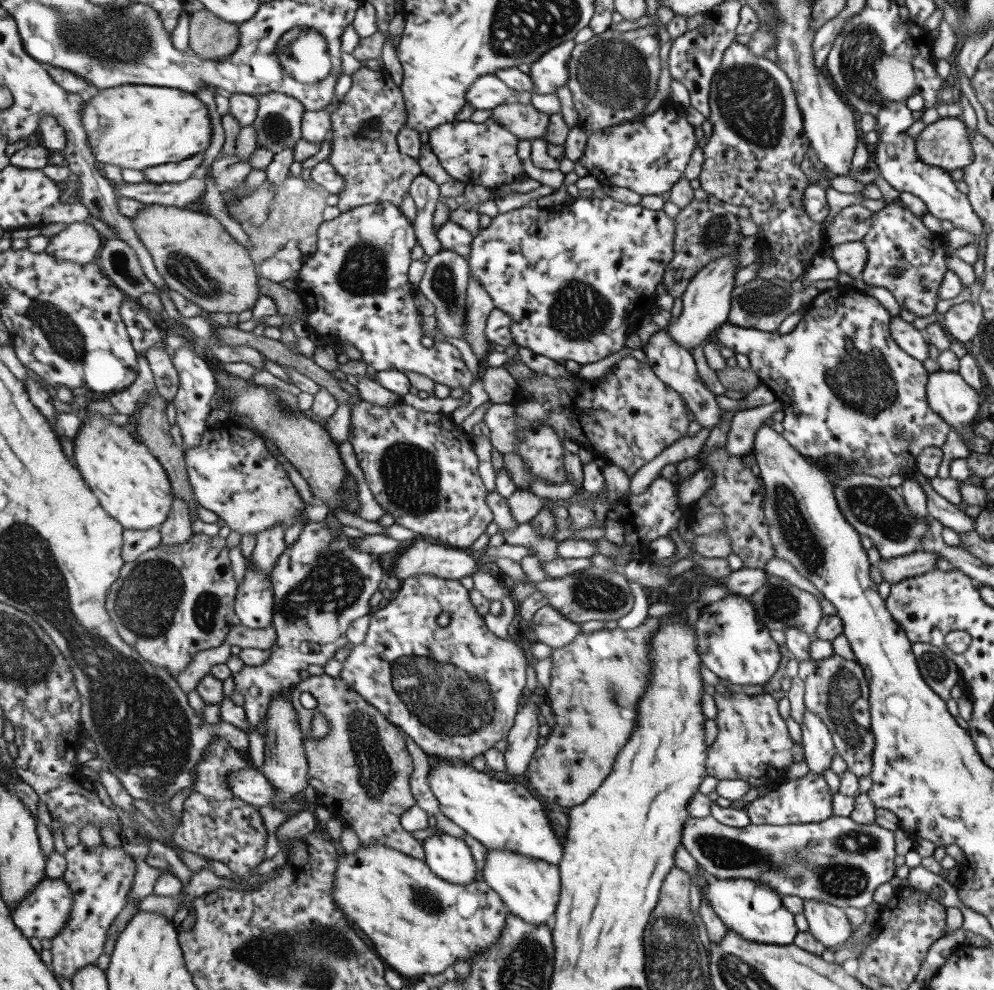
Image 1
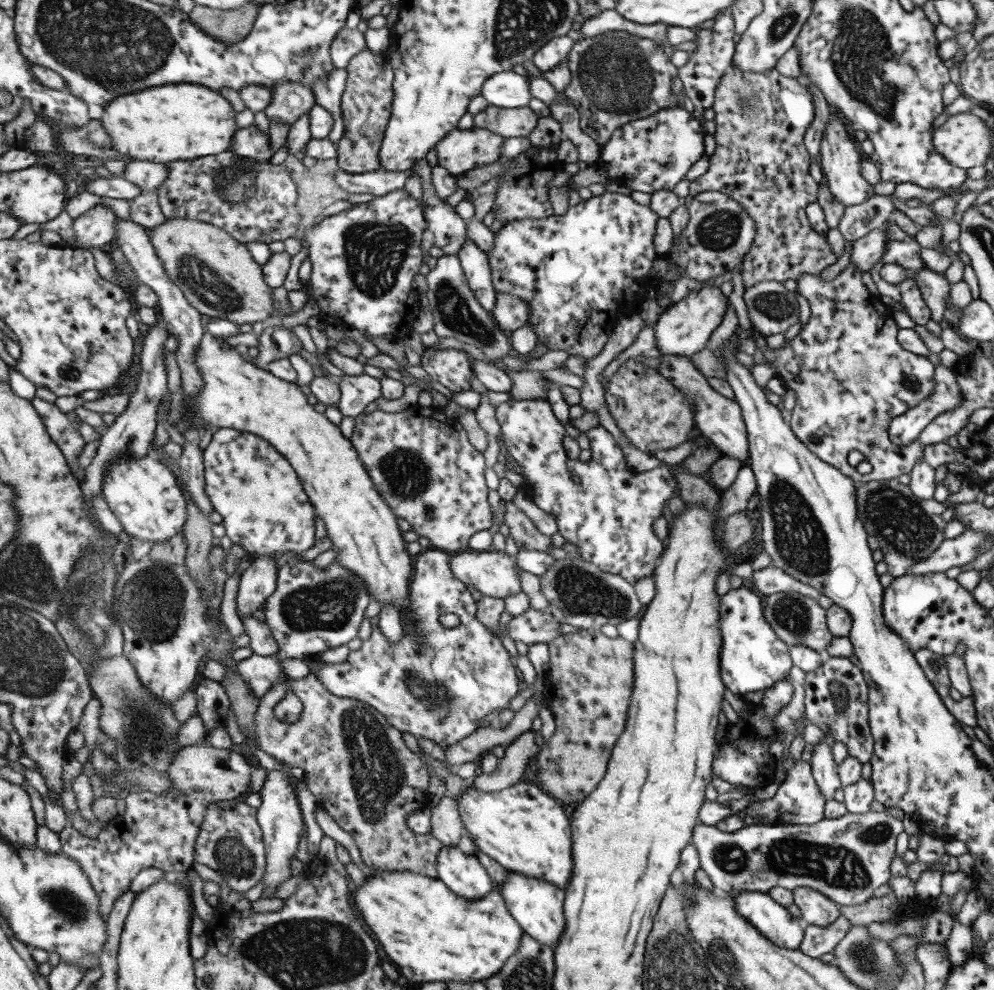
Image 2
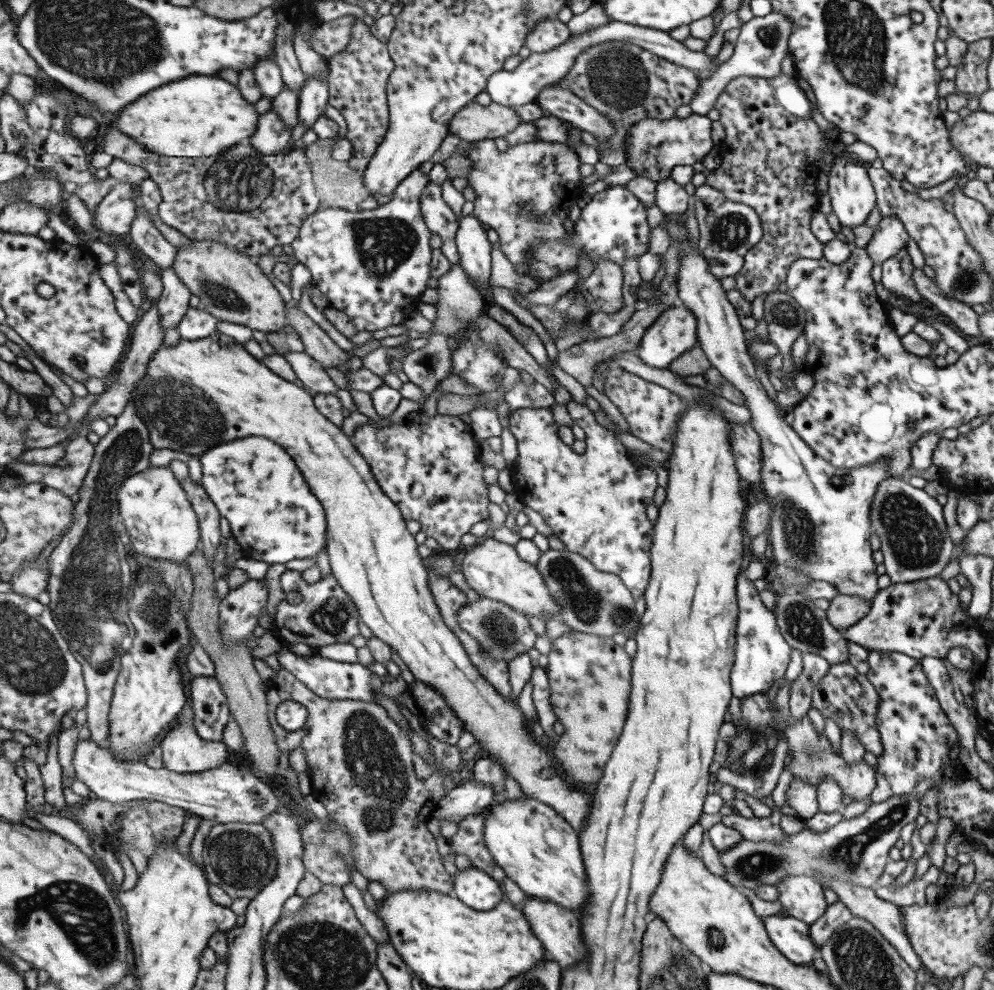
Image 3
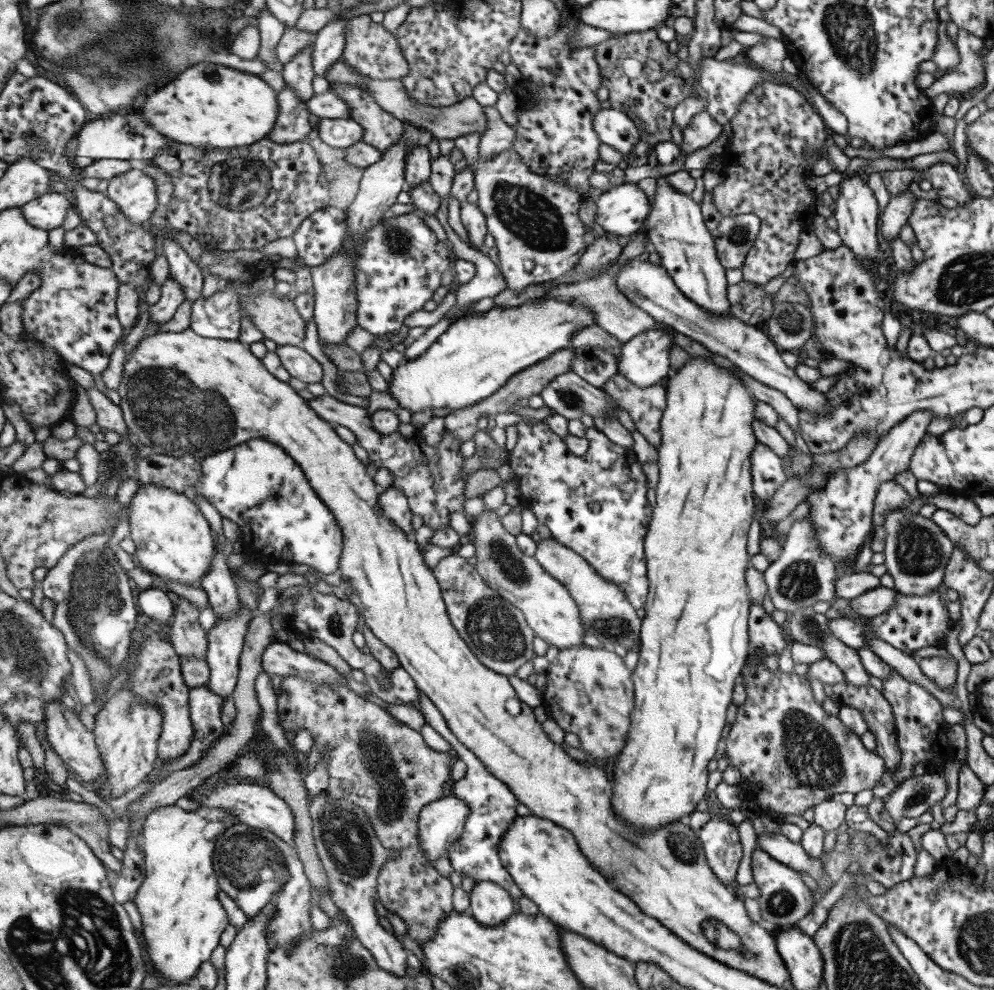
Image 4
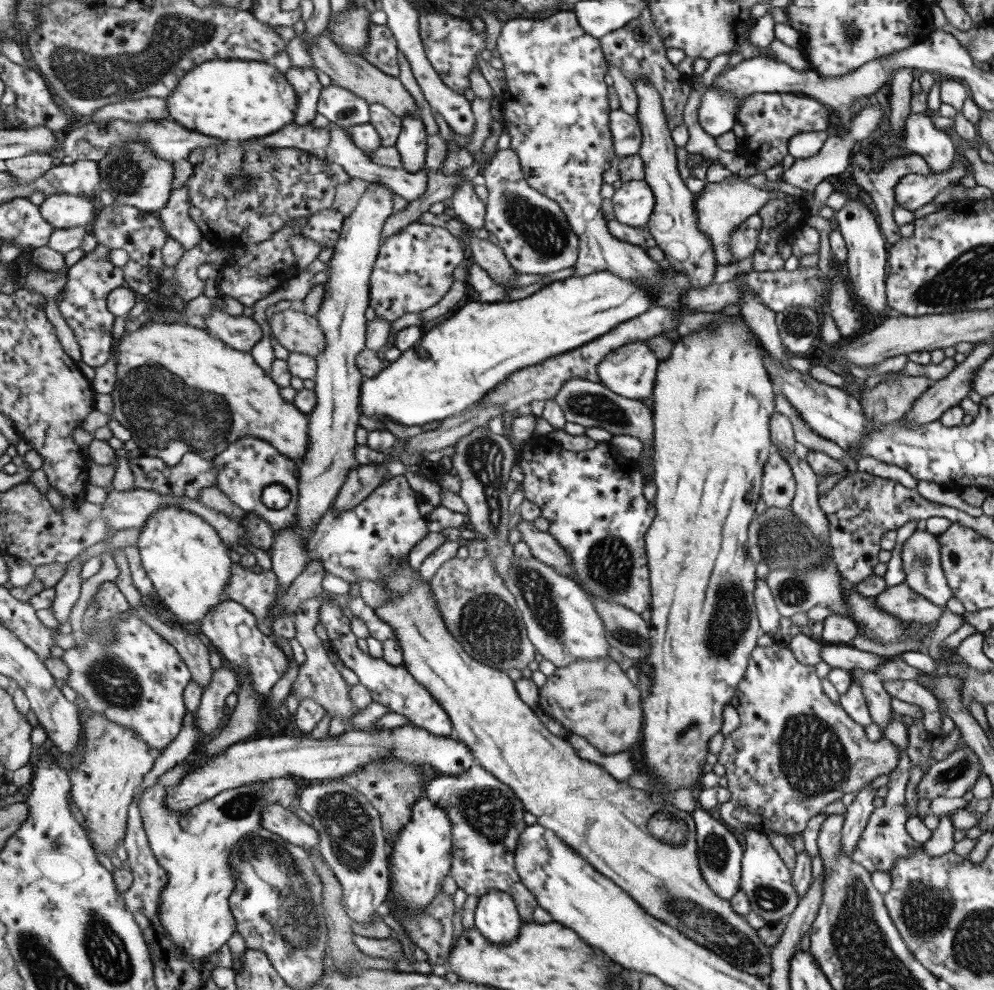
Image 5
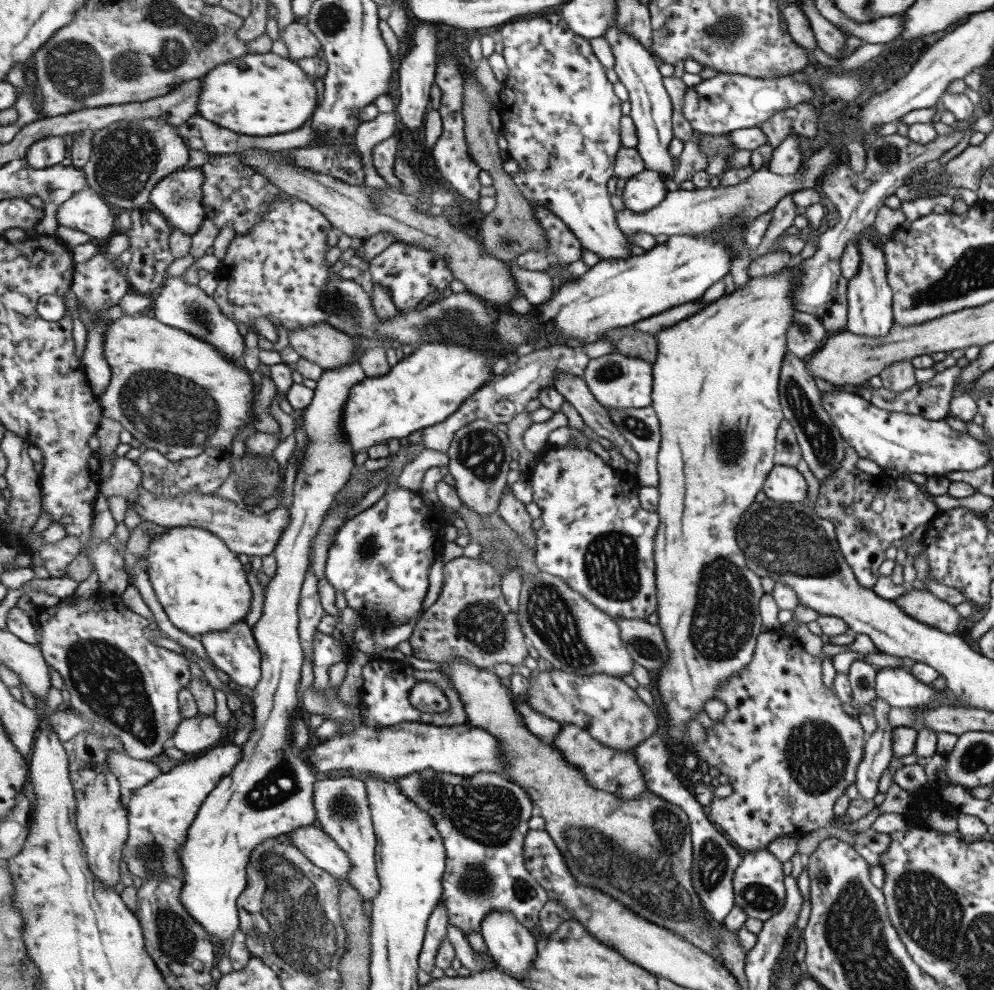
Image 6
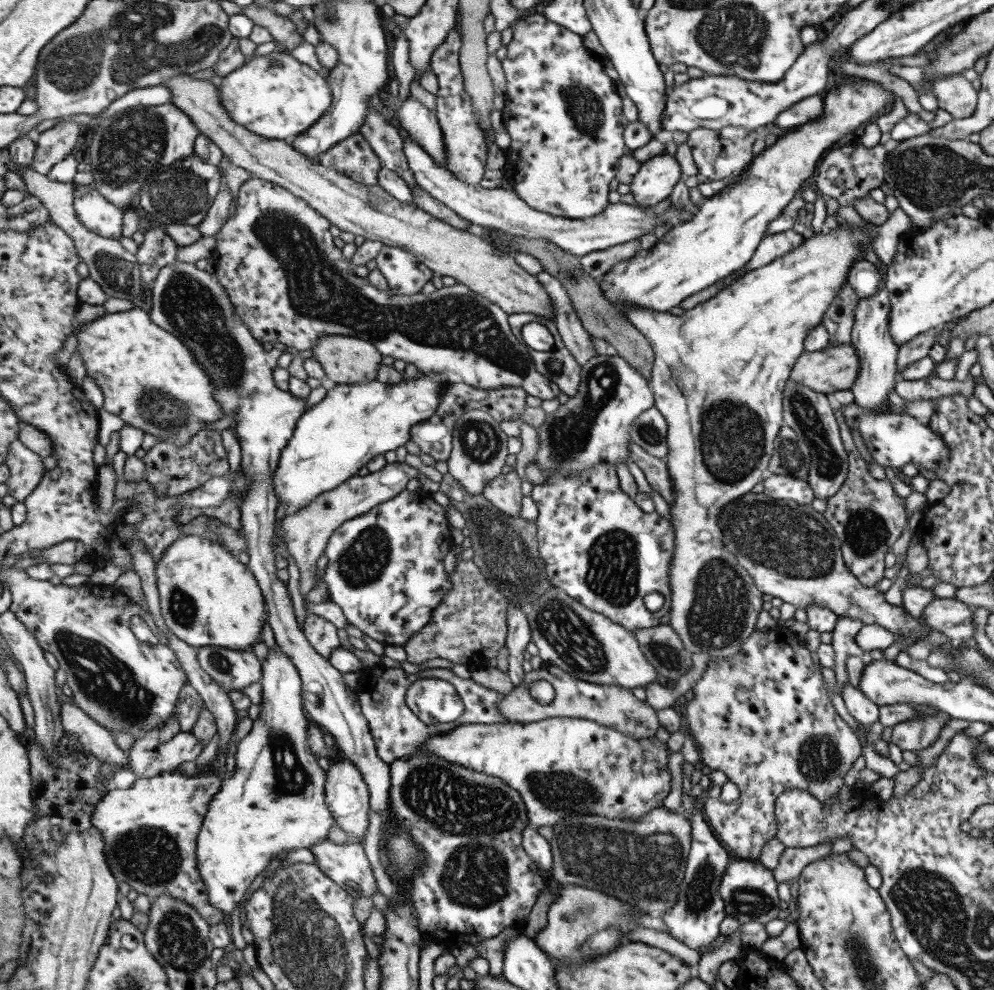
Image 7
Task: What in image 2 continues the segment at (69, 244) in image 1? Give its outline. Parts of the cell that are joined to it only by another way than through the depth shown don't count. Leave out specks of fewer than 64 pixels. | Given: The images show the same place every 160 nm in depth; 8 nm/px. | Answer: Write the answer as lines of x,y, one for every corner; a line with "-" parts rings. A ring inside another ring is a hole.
97,205
73,222
76,245
79,248
103,248
105,244
116,240
117,229
119,229
119,218
104,205

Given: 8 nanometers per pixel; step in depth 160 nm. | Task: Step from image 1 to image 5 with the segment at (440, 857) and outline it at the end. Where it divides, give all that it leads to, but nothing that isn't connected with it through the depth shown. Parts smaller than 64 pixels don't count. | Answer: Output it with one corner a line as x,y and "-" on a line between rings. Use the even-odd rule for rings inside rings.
493,889
478,899
475,928
479,929
489,942
497,946
517,942
523,932
524,922
512,894

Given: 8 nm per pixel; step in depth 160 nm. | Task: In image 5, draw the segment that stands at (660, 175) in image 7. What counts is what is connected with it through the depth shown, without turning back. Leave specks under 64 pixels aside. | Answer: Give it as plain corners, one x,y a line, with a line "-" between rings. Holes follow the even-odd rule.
630,180
614,190
610,198
614,219
633,228
646,226
654,196
644,180

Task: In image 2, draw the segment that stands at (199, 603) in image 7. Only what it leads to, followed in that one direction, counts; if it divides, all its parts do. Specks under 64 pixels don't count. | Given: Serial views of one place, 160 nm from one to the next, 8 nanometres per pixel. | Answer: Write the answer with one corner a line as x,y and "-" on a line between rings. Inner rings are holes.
149,456
121,457
109,467
103,482
103,496
125,533
154,545
171,542
188,525
189,504
171,468

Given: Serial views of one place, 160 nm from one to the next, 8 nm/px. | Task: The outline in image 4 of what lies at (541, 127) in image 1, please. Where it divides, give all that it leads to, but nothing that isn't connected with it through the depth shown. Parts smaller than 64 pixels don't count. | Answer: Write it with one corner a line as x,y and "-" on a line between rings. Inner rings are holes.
341,58
328,74
329,83
337,81
338,83
349,83
355,86
365,87
372,92
372,95
381,103
385,110
395,115
395,118
403,122
408,122
417,126
417,128
425,128
429,130
433,136
439,139
452,139
455,141
461,136
473,133
487,132
489,129
488,114
484,112
484,106
474,97
466,98
463,102
458,102
453,106
429,106
428,104
420,104
410,96
405,85
399,79
379,79
379,78
366,78
362,74
358,74
351,65
345,63
345,59

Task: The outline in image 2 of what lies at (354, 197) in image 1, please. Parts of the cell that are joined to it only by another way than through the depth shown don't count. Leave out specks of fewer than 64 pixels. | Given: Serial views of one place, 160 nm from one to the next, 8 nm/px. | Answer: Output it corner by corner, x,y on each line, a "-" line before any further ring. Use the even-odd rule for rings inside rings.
368,49
351,60
347,67
348,81
342,96
345,135
337,144
337,166
353,174
373,172
382,168
380,152
388,130
396,90
396,72
387,56

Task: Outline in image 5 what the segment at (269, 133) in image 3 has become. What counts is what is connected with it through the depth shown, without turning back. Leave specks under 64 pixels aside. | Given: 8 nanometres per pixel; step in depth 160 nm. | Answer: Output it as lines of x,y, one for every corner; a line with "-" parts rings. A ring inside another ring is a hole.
292,67
286,73
289,82
297,91
297,114
293,123
299,127
311,125
318,112
318,100
323,90
323,84
319,82
318,71
313,69
299,69

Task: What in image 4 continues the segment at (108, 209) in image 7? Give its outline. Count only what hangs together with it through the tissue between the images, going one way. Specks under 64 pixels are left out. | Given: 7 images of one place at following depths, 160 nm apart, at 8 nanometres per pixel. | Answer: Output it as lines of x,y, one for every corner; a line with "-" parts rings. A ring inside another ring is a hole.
47,193
22,206
24,217
33,225
45,230
62,227
67,208
76,208
75,198
63,193

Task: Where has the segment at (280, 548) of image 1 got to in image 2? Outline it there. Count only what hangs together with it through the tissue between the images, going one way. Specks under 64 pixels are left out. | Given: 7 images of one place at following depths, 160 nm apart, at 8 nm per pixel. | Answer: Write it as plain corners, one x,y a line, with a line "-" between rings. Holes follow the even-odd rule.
256,557
240,576
239,593
236,597
237,615
251,617
256,610
264,610
267,600
274,595
278,583
277,557

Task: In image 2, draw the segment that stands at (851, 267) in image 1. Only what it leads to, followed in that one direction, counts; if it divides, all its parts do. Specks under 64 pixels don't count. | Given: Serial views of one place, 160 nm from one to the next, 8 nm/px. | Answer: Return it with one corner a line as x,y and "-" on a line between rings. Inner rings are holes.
884,226
871,229
871,232
854,240
849,250
849,260
855,269
859,268
861,274
879,262
883,256
886,243

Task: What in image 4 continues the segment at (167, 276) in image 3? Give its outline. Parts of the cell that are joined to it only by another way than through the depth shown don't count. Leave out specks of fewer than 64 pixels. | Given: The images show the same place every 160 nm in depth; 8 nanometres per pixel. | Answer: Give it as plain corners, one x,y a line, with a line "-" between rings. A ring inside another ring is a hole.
164,237
162,252
167,256
171,265
171,276
184,290
186,300
196,301
203,294
205,286
205,274
200,270
199,265
195,264
189,254
172,237

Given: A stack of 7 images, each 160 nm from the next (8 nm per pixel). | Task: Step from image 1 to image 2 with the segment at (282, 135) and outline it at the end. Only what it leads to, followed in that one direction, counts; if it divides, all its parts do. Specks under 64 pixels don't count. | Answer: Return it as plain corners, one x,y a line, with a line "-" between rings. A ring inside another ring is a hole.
290,80
273,89
273,98
265,110
273,121
293,126
299,121
299,116
310,112
318,103
315,92
300,82

